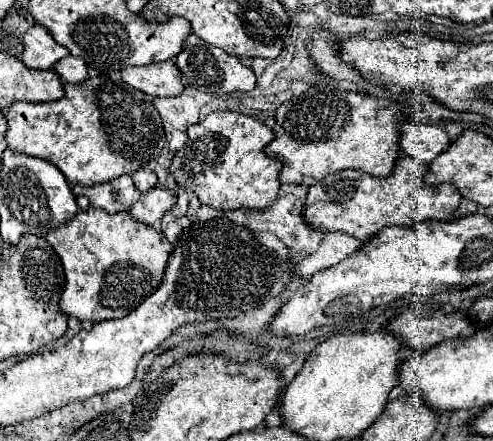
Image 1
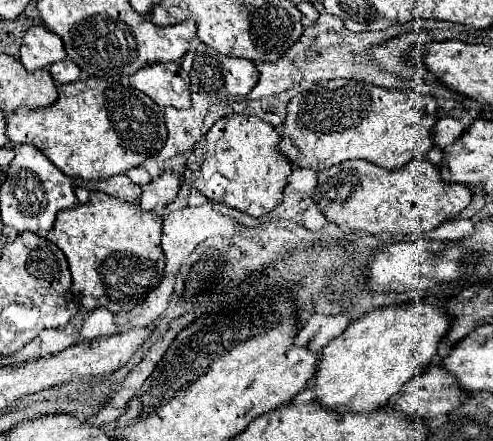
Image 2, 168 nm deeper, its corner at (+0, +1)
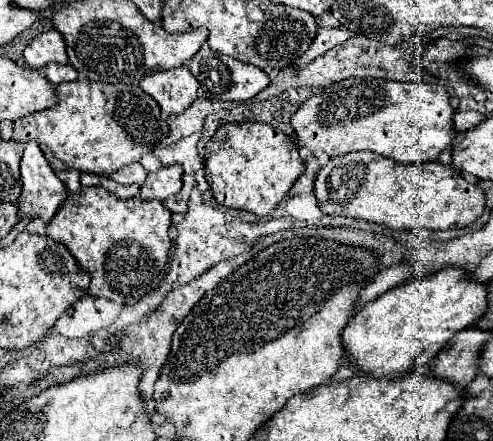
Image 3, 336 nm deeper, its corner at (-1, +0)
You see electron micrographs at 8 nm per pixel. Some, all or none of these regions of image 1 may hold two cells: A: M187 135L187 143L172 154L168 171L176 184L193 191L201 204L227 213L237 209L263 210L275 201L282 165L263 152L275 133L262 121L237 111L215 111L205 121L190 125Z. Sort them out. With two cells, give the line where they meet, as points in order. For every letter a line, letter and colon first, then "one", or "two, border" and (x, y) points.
A: one

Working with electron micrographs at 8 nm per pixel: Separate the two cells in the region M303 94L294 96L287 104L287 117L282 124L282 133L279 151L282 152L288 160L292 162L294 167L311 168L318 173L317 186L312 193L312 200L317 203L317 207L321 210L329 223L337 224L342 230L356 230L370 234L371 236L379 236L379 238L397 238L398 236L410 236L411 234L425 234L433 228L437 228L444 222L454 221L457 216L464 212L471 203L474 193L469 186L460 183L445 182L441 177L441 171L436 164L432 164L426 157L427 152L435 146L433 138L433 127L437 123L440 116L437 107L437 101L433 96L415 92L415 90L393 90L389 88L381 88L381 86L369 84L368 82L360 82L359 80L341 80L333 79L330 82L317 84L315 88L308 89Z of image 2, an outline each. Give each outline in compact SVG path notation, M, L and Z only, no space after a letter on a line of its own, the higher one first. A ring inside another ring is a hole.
M333 79L317 84L303 94L294 96L287 104L287 117L282 124L279 151L294 167L311 168L322 172L345 160L369 160L387 170L401 168L409 160L427 152L435 146L433 127L440 116L437 101L433 96L415 92L415 90L393 90L381 86L360 82L359 80Z
M420 155L401 168L387 170L369 160L345 160L318 172L312 200L317 203L329 223L342 230L356 230L379 236L397 238L425 234L444 222L454 221L471 203L474 193L469 186L445 182L436 164Z

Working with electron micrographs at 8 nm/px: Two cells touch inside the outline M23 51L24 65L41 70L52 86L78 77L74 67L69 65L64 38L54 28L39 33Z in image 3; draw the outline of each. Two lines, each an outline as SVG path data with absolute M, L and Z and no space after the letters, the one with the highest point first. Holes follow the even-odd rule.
M56 29L43 31L23 50L24 65L43 70L50 63L69 64L64 38Z
M50 63L42 70L45 79L52 86L61 85L62 83L67 83L77 79L78 74L72 65L61 65L59 63Z

